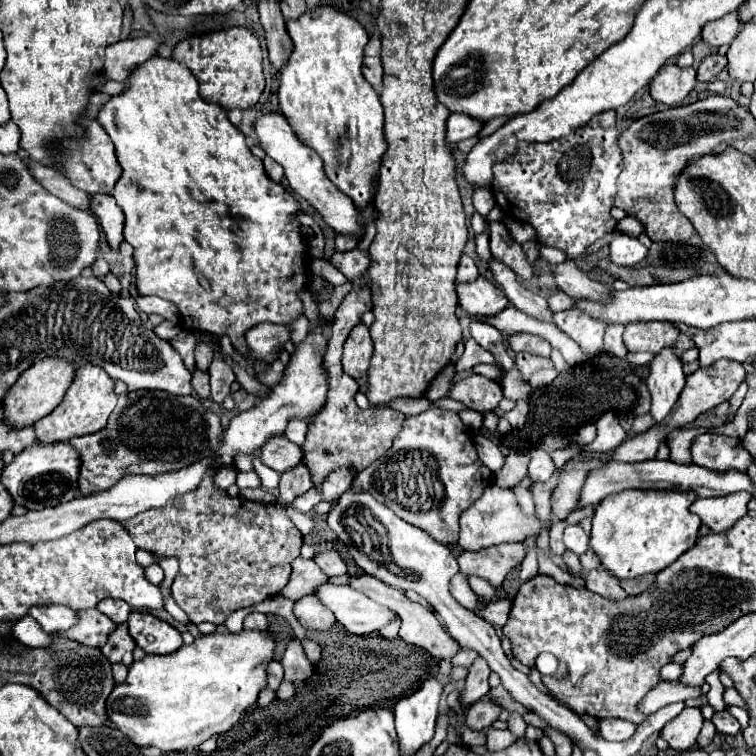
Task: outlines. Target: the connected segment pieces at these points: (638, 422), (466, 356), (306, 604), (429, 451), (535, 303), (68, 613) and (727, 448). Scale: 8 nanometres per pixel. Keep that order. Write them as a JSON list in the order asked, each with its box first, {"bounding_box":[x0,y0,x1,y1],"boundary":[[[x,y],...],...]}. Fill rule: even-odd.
[{"bounding_box":[627,413,655,437],"boundary":[[[650,413],[643,416],[635,416],[635,420],[632,424],[632,430],[627,434],[627,437],[632,437],[632,435],[637,435],[638,433],[642,433],[655,425],[655,421],[650,415]]]},{"bounding_box":[454,339,496,372],"boundary":[[[468,339],[465,342],[465,350],[461,358],[454,364],[456,372],[471,369],[478,363],[496,363],[496,357],[492,357],[492,353],[488,353],[486,349],[482,349],[480,345],[476,345],[474,339]]]},{"bounding_box":[294,595,336,633],"boundary":[[[306,595],[306,597],[298,599],[294,605],[296,621],[306,631],[312,631],[312,633],[324,633],[324,631],[330,631],[332,627],[336,627],[336,617],[326,607],[322,609],[318,603],[320,601],[316,597]]]},{"bounding_box":[352,409,492,545],"boundary":[[[428,409],[420,415],[406,417],[400,435],[386,455],[360,471],[352,483],[366,489],[390,507],[400,519],[424,529],[436,541],[450,545],[458,541],[458,517],[484,493],[492,473],[476,455],[468,427],[462,425],[458,413]]]},{"bounding_box":[488,257,552,321],"boundary":[[[494,257],[490,259],[488,263],[496,283],[502,287],[504,295],[508,297],[508,301],[520,309],[522,313],[530,315],[530,317],[536,317],[540,321],[552,321],[552,311],[548,309],[548,303],[546,303],[546,297],[534,293],[532,289],[528,289],[526,285],[518,283],[516,279],[516,273],[512,273],[512,269],[508,269],[502,261],[496,261]]]},{"bounding_box":[30,605,78,635],"boundary":[[[48,605],[48,607],[32,607],[30,615],[40,623],[40,627],[46,633],[54,635],[76,625],[78,611],[72,611],[66,605]]]},{"bounding_box":[692,433,752,471],"boundary":[[[702,433],[692,441],[692,461],[700,467],[714,471],[738,469],[746,471],[752,457],[742,447],[740,439],[732,439],[718,433]]]}]

